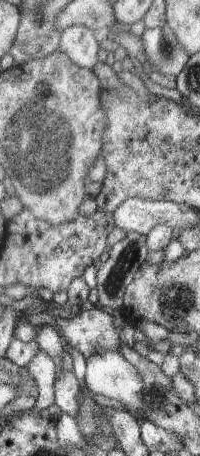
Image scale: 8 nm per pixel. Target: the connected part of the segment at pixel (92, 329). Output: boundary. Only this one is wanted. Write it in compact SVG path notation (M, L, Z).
M94 305L92 309L86 311L77 310L77 315L71 319L55 319L55 328L59 331L61 337L65 339L65 344L68 348L75 347L86 360L92 355L97 354L98 350L120 351L122 342L119 338L119 333L117 333L115 327L113 327L111 312L107 311L107 309L102 309Z

